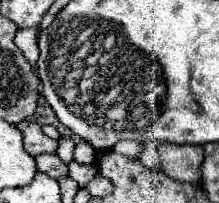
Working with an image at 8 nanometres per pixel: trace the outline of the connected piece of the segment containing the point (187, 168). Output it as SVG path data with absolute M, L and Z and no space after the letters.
M159 143L159 157L161 157L161 169L165 175L169 175L175 181L183 183L195 183L201 181L201 165L203 165L203 147L199 145L171 145L171 143Z

